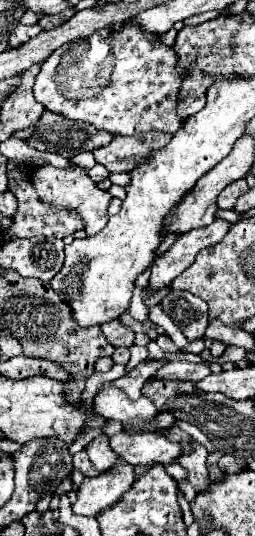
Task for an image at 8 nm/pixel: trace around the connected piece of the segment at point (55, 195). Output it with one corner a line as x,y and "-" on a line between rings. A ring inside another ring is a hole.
42,166
42,168
32,168
30,170
30,180
32,180
32,184
34,184
42,202
52,204
52,206
70,206
70,208
78,210
82,220
84,220
84,226
86,226
84,230
86,230
88,236
98,234
104,228
104,224
108,222
106,208
112,200
112,194
100,190
86,176
86,170
82,170
78,166
72,166
68,170
60,170
60,168
54,168
54,166

